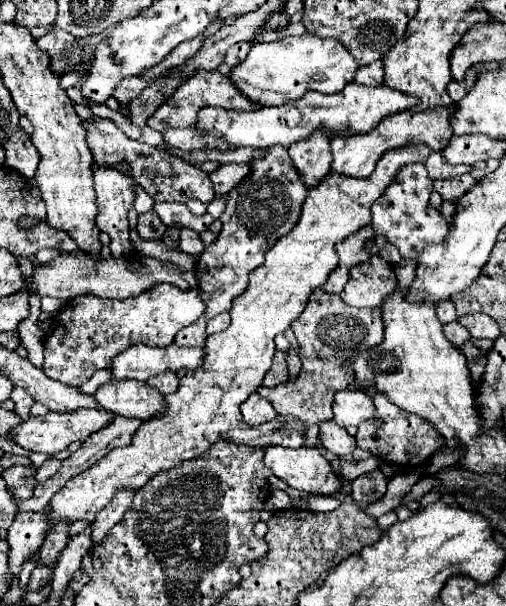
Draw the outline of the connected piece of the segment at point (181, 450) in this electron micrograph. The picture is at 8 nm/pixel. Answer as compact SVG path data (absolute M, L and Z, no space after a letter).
M409 144L387 150L377 162L369 178L349 178L327 174L323 184L317 184L307 192L301 218L295 228L281 236L277 244L267 252L265 262L249 274L247 290L233 298L231 324L227 330L213 334L205 342L207 368L187 372L179 380L179 388L165 396L165 410L141 424L133 442L123 448L113 448L89 470L71 478L49 502L47 530L53 530L59 522L93 522L93 516L105 508L119 490L139 490L157 472L171 470L183 460L201 456L213 442L227 440L261 448L265 444L277 444L287 448L299 448L305 444L307 426L301 420L287 416L285 420L273 420L261 426L247 426L239 418L239 406L261 386L265 372L271 366L275 344L273 338L285 332L287 326L303 312L311 292L325 286L329 274L339 264L335 246L347 236L371 226L371 204L385 192L405 164L425 162L433 150L425 144Z

